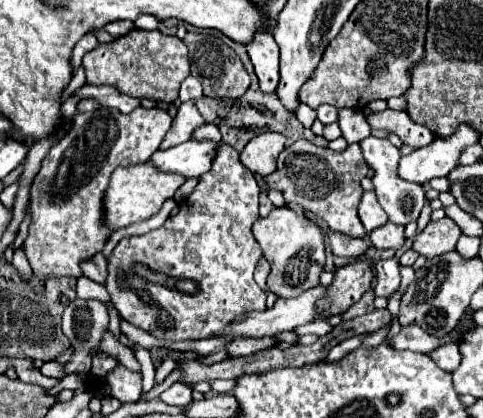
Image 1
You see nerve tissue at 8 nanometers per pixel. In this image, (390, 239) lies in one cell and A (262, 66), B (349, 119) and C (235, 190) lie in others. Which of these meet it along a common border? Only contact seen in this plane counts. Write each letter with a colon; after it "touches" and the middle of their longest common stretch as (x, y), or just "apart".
A: apart
B: apart
C: apart

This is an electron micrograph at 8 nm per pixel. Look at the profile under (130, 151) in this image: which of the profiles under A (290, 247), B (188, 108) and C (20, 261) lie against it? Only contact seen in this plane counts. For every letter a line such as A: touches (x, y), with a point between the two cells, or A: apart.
A: apart
B: touches (165, 133)
C: touches (27, 261)

